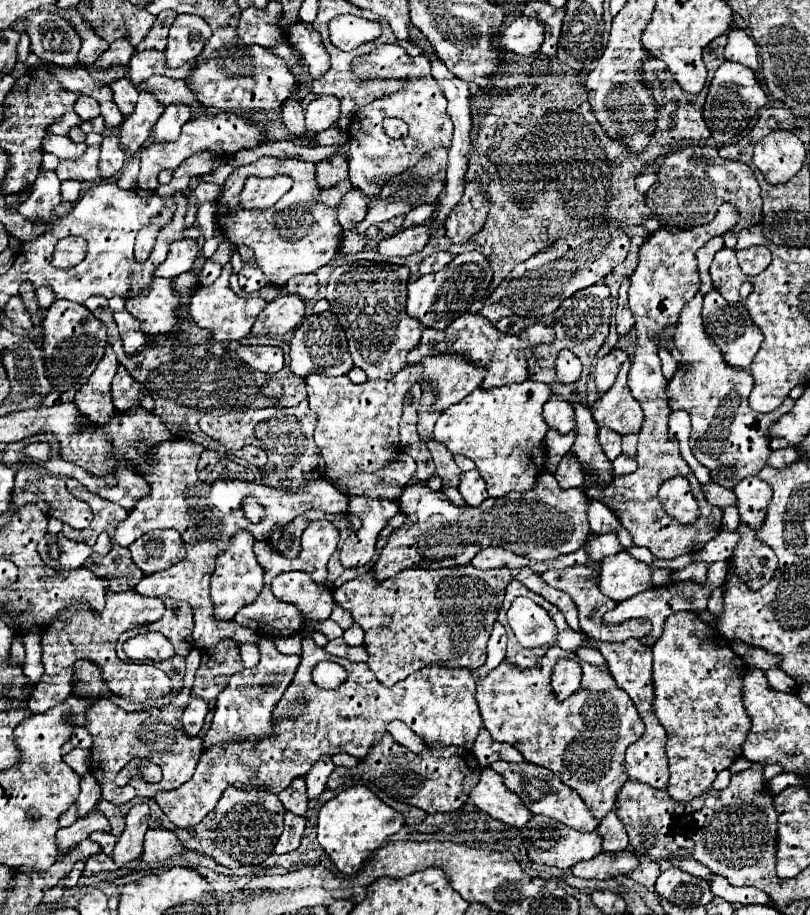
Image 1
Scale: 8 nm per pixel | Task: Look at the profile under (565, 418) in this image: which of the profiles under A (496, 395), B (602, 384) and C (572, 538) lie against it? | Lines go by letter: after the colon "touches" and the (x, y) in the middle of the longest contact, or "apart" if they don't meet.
A: touches (542, 414)
B: apart
C: apart

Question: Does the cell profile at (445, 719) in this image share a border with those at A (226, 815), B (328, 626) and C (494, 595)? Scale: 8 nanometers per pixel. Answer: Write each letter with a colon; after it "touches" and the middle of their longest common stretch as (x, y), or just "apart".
A: touches (212, 808)
B: touches (319, 623)
C: touches (413, 671)

